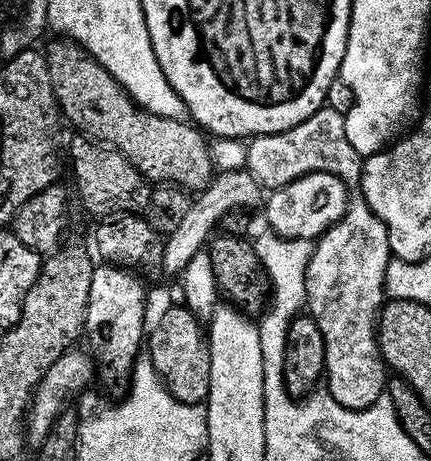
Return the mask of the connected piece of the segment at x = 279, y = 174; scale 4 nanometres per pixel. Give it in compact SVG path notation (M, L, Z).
M323 106L311 118L299 122L286 132L274 132L271 136L254 136L248 141L245 154L245 168L262 186L280 186L298 179L307 172L325 171L337 175L349 191L346 210L337 224L318 236L313 244L313 253L307 262L305 271L305 302L308 315L319 326L323 333L323 350L325 351L324 387L339 402L339 406L358 412L371 406L387 392L387 365L381 358L377 345L376 322L378 315L386 303L385 275L391 259L389 251L389 235L385 224L367 206L361 193L361 166L363 158L347 142L345 118L334 108Z

